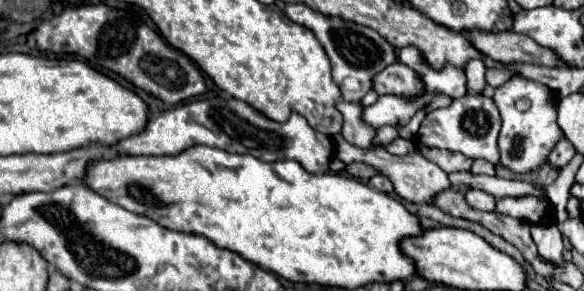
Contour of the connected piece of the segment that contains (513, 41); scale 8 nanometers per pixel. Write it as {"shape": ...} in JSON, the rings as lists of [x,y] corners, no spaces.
{"shape":[[[472,31],[468,39],[478,51],[506,65],[508,63],[534,63],[534,65],[544,65],[544,67],[566,67],[566,63],[560,61],[560,57],[552,53],[552,49],[540,47],[536,41],[532,41],[528,35],[522,35],[522,33]]]}

